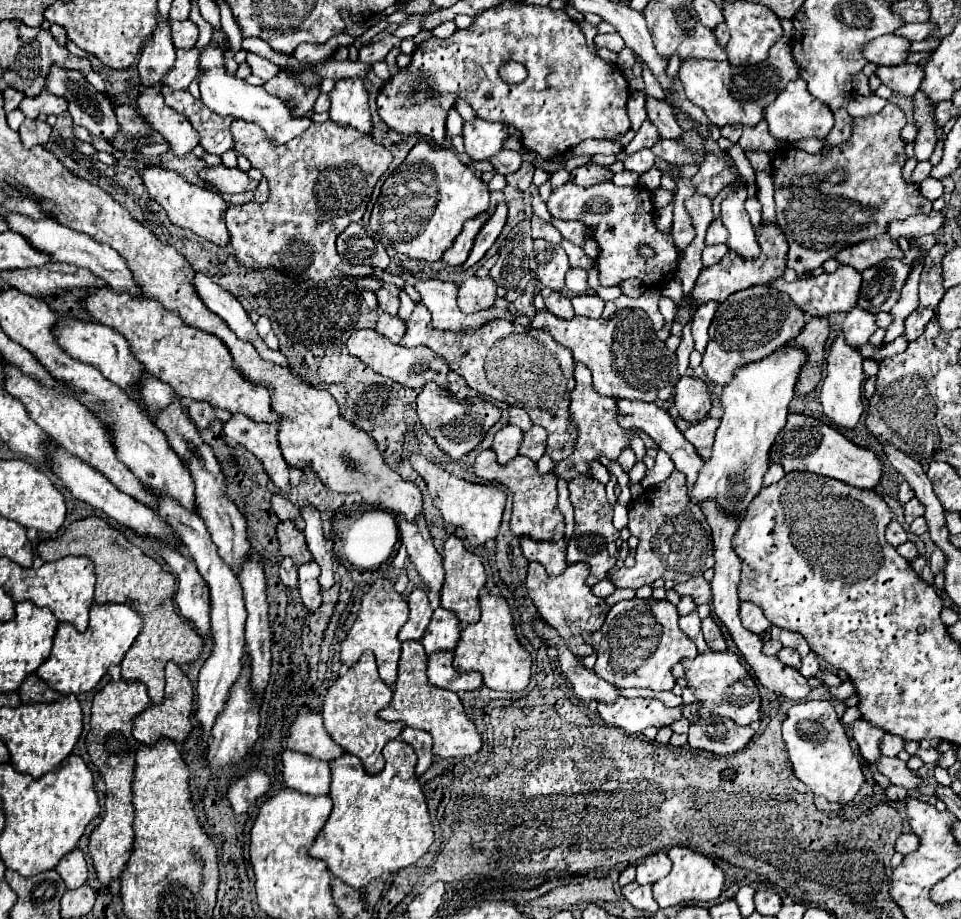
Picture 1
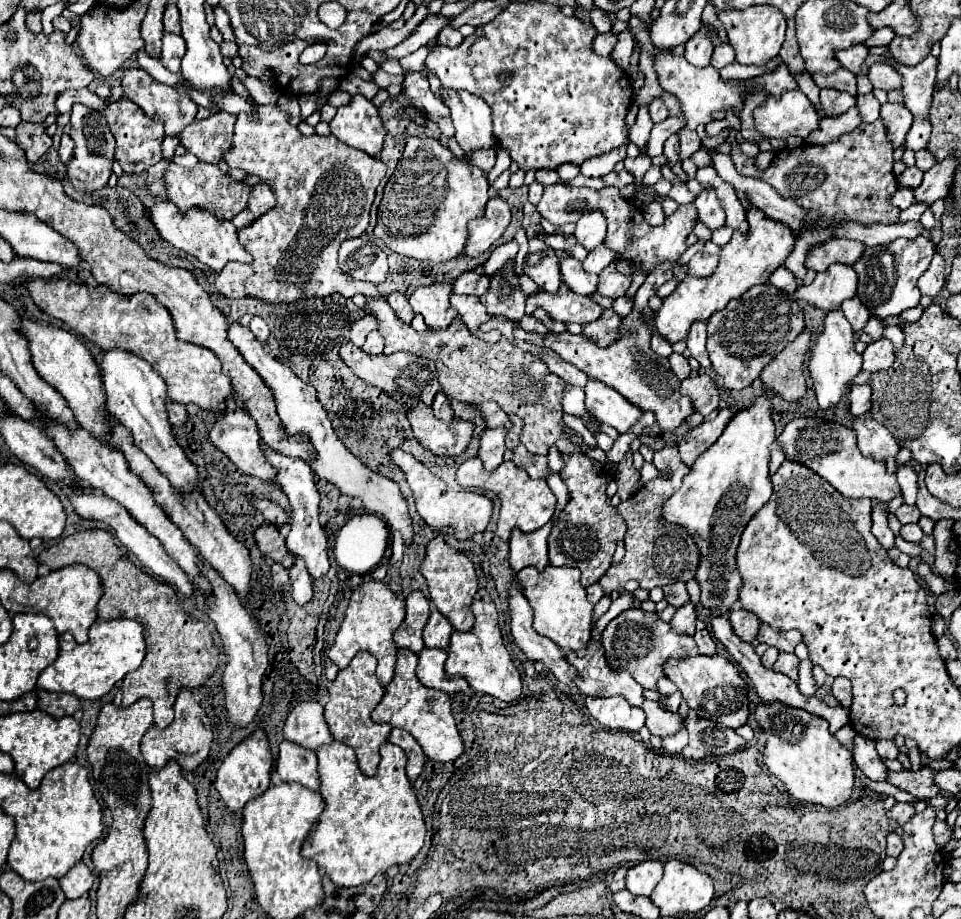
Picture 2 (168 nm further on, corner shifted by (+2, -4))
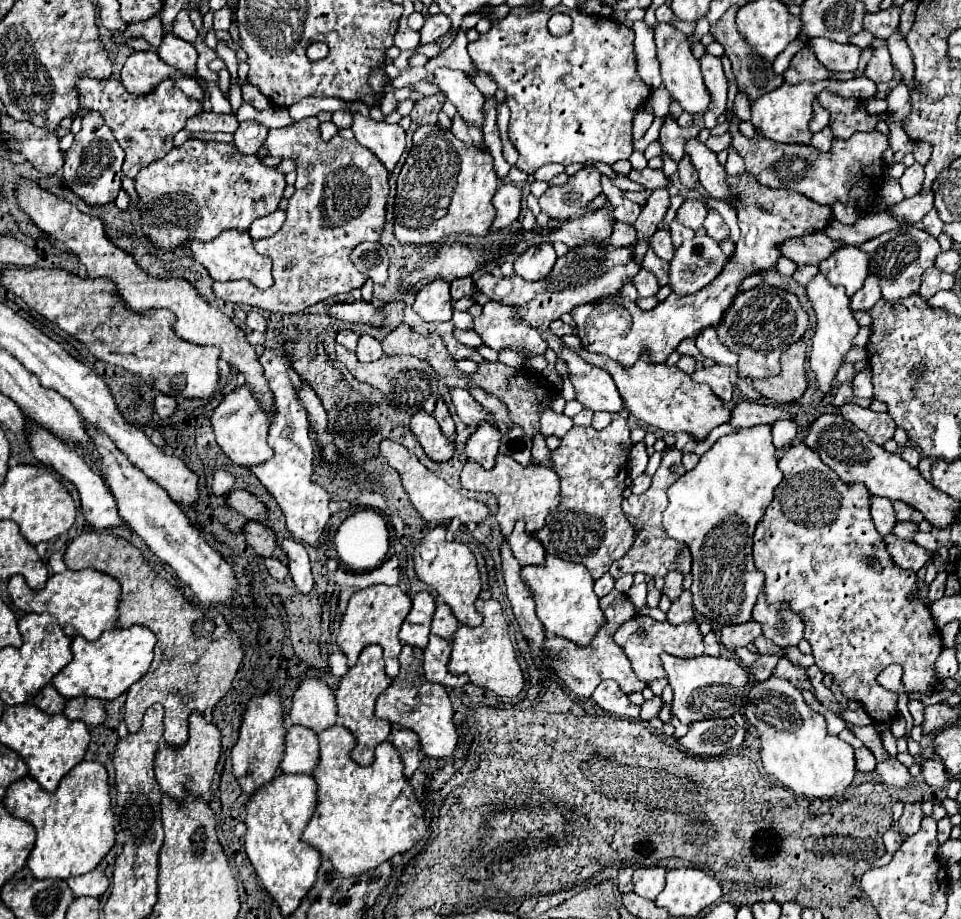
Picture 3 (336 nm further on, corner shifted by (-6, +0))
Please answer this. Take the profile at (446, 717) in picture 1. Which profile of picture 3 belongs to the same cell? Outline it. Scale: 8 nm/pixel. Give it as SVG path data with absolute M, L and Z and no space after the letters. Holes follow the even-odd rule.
M405 644L399 662L401 672L393 680L393 684L383 690L375 702L375 716L381 716L393 724L405 726L419 736L421 752L431 758L451 756L457 746L457 730L453 724L453 708L451 700L441 684L427 681L423 676L423 650Z

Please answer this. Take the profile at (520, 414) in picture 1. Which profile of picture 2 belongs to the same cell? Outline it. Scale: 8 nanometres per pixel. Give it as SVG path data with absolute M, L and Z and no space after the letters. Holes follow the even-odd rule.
M485 402L485 404L477 404L479 412L485 414L487 418L487 428L497 428L497 426L503 426L503 428L509 428L513 426L509 422L509 416L495 404L495 402Z

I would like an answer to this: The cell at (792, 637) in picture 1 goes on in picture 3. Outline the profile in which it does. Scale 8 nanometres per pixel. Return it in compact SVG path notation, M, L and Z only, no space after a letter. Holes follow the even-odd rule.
M761 592L755 602L753 620L761 624L763 636L781 648L797 646L803 640L803 620L789 604L769 604L765 592Z

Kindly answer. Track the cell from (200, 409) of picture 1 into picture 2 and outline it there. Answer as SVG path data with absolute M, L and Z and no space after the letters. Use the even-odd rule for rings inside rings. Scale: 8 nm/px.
M167 402L167 410L169 410L169 420L173 422L173 426L185 426L189 420L189 414L185 410L183 404L175 404L175 402Z

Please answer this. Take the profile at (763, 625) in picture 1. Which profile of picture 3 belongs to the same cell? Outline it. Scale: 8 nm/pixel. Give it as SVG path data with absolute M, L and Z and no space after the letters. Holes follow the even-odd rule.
M745 622L745 624L735 624L735 626L725 626L719 632L719 640L727 650L737 650L741 646L747 646L761 634L761 626L757 622Z

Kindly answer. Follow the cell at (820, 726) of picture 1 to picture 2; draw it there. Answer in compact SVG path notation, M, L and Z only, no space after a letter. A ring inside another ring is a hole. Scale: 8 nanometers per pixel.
M781 702L757 704L755 718L767 734L763 758L771 774L785 782L787 790L801 802L837 808L851 798L855 774L847 748L829 732L825 718L807 710L789 708Z

